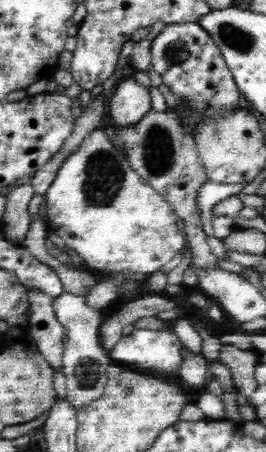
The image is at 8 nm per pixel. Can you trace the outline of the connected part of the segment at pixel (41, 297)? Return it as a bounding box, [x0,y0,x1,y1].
[28,291,65,374]

